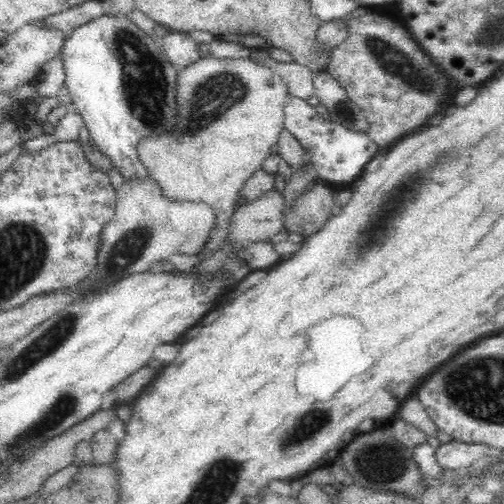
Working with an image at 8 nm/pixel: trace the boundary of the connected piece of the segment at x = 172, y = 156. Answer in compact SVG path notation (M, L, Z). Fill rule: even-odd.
M203 56L194 63L181 68L176 78L176 126L172 132L160 136L140 138L138 160L146 173L158 185L159 192L171 201L205 202L214 207L218 214L218 226L209 240L205 242L201 254L216 253L224 246L229 237L229 226L235 213L233 205L239 190L246 181L262 166L262 162L271 156L270 148L278 142L284 130L284 104L289 94L286 83L269 68L260 66L251 59L218 59ZM186 72L190 80L198 84L186 84Z

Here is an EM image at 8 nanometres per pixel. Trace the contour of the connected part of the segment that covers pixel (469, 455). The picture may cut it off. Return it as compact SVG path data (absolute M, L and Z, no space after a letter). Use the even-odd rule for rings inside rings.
M462 441L441 443L435 450L436 462L443 470L461 469L470 466L474 461L486 457L494 451L486 444L467 444Z

